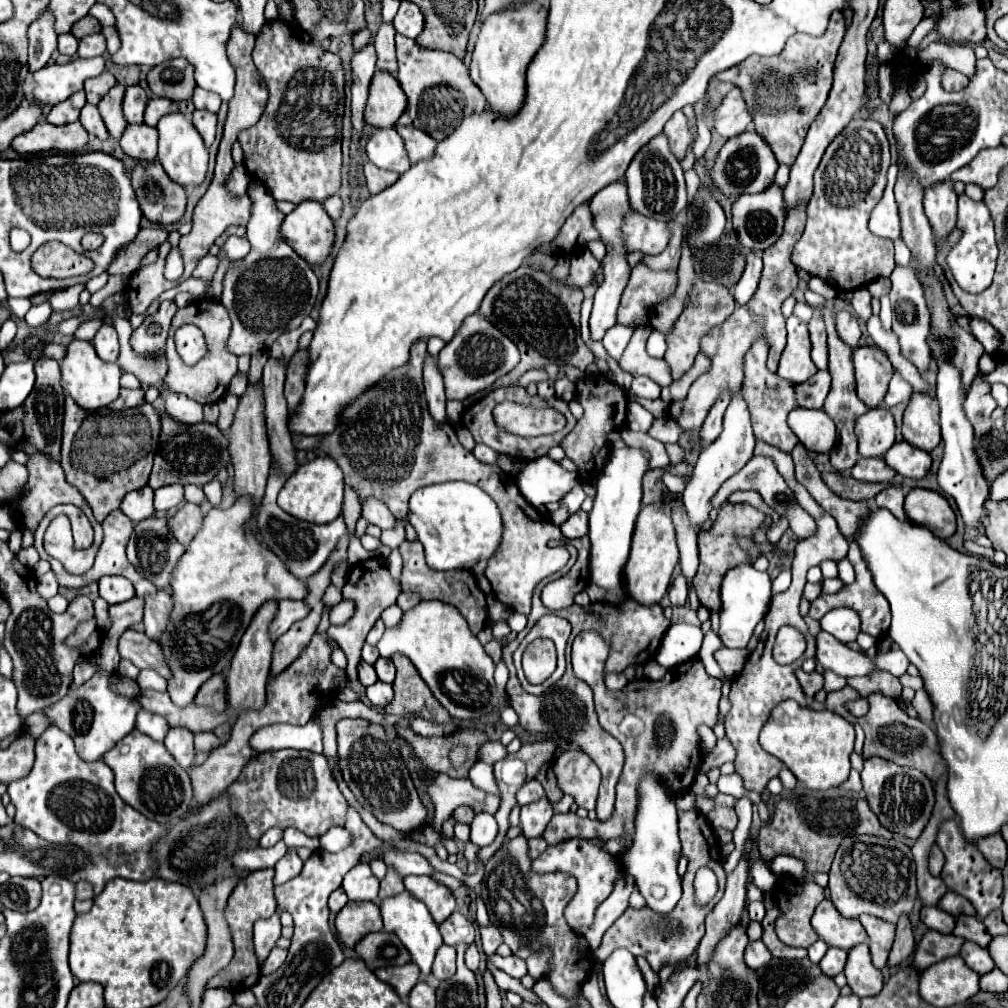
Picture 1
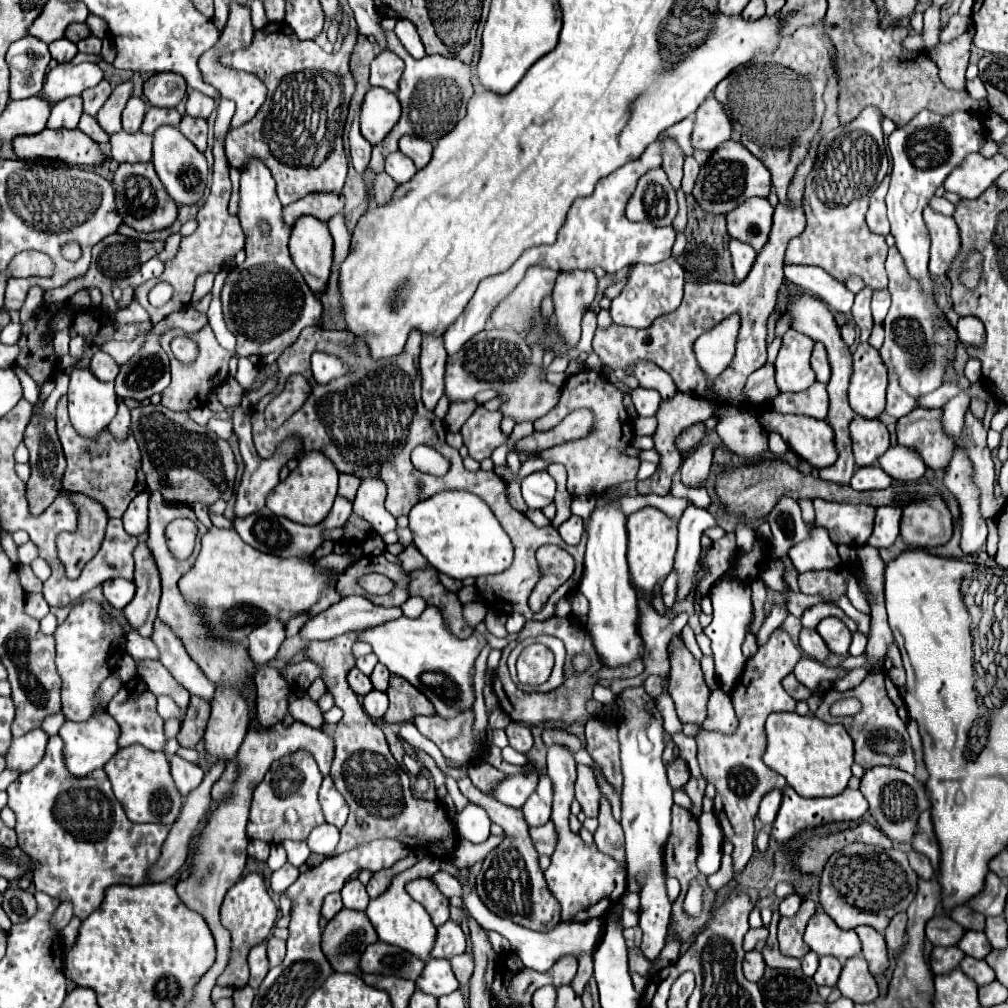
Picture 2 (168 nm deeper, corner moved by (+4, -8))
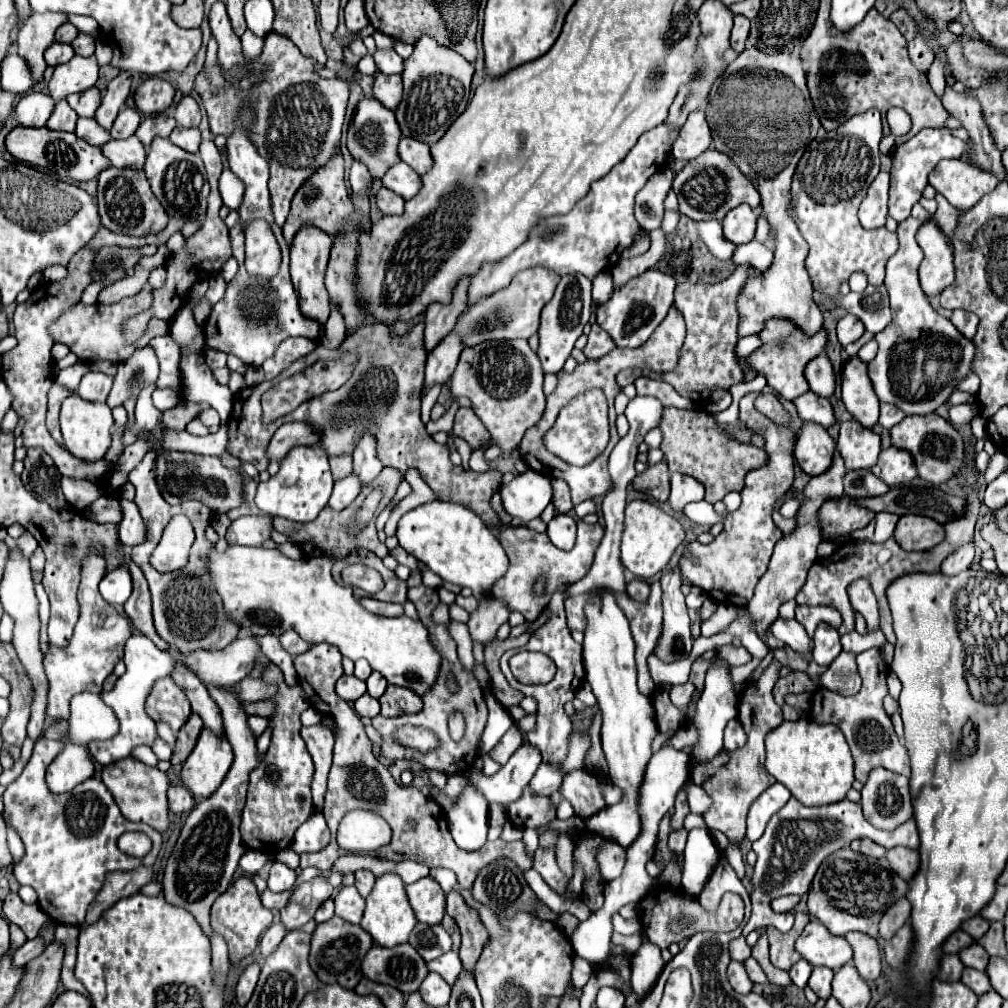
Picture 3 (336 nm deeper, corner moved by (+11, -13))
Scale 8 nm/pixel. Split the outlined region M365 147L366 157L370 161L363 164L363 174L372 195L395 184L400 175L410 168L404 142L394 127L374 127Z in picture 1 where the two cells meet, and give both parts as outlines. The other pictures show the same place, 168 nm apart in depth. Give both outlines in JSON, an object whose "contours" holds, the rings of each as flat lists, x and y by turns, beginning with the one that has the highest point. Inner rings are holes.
{"contours":[[[394,127,376,128,368,136,365,144,365,154,368,160,383,170,404,174,410,168,402,137]],[[370,161,363,165,365,183,372,195,383,192,383,190,386,190,386,188,395,184,398,181,398,178,400,178,400,175,398,175,397,172,380,169]]]}

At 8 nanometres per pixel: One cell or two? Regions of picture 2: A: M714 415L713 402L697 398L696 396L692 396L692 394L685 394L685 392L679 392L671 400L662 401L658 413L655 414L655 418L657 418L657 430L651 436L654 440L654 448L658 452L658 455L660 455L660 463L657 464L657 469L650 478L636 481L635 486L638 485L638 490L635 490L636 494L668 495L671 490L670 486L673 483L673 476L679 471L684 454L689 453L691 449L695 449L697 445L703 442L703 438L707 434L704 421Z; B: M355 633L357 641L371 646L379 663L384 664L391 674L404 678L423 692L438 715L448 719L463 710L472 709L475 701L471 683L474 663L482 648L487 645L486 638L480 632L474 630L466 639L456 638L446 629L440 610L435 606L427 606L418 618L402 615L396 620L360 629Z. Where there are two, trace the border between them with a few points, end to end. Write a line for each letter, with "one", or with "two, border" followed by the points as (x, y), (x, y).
A: two, border (703, 421), (700, 420), (684, 427), (675, 436), (674, 445), (683, 454)
B: one

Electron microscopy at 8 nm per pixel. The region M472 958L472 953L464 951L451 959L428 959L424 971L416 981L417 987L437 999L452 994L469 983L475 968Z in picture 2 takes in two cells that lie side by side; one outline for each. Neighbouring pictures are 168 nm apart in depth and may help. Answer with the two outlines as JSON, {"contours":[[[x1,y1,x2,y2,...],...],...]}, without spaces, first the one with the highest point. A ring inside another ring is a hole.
{"contours":[[[464,951,463,954,452,956,449,959,449,965,452,967,452,972,456,976,459,987,466,986,469,983,468,981,475,968,474,959,472,958,472,953]],[[431,958,425,961,424,971,416,983,419,990,423,990,437,999,452,994,460,988,456,976,452,972,452,967,449,965,449,959]]]}

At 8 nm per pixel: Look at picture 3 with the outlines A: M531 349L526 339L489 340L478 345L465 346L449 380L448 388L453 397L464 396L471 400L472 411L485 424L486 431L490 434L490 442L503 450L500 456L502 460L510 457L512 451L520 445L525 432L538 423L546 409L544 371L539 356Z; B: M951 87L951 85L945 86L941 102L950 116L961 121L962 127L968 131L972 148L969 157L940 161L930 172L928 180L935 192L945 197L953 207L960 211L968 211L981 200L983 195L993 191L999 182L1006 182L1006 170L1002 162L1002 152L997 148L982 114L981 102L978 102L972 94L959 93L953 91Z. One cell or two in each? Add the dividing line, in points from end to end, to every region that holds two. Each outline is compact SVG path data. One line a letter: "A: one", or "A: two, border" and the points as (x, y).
A: one
B: two, border (969, 157), (974, 164), (992, 172), (999, 181)

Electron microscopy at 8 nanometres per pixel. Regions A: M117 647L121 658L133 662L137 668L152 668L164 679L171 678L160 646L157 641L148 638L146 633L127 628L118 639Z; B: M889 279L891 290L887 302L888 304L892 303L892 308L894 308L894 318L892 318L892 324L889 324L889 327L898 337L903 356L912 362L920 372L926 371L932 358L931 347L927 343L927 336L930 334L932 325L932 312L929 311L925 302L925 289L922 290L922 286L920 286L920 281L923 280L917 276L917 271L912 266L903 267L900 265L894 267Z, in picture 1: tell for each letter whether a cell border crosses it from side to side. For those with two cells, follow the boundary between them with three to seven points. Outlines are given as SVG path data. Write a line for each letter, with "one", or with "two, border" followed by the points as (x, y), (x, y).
A: one
B: one

